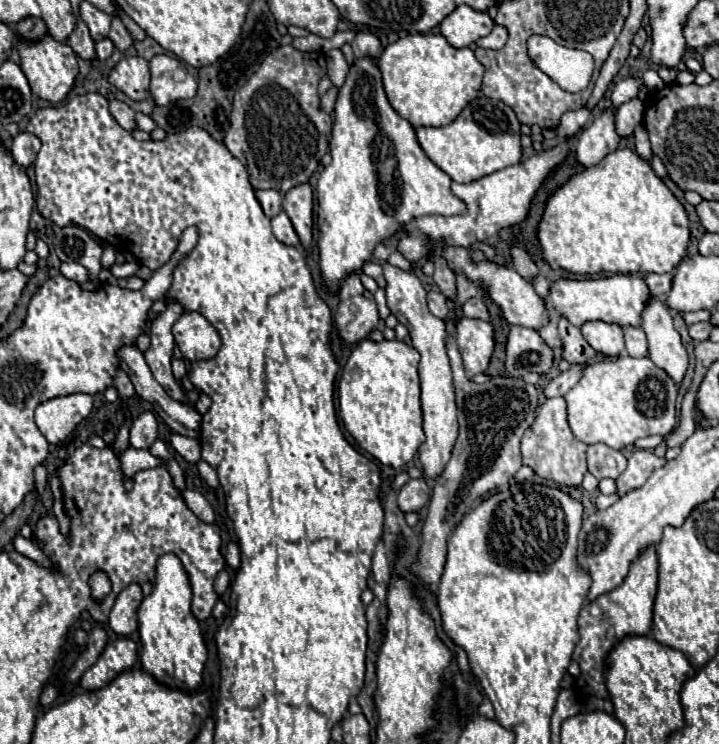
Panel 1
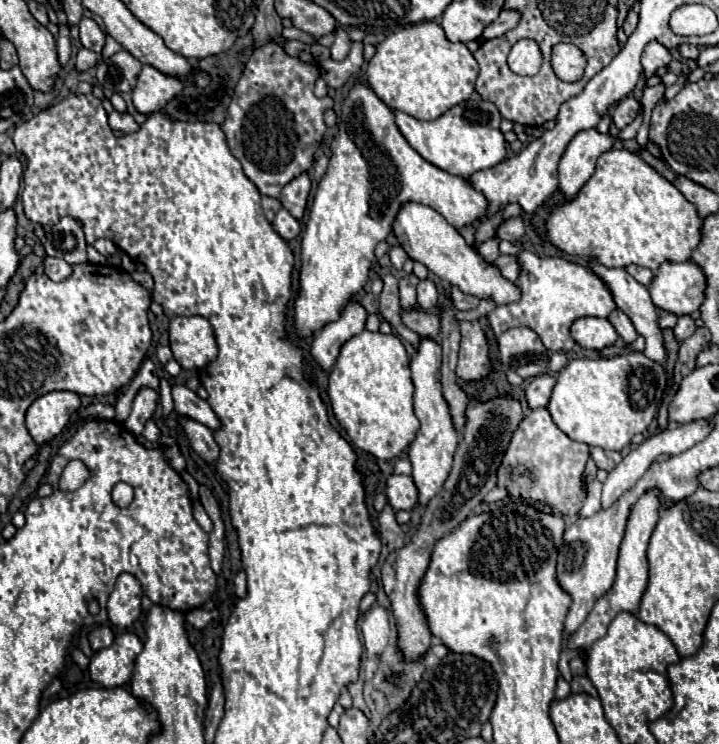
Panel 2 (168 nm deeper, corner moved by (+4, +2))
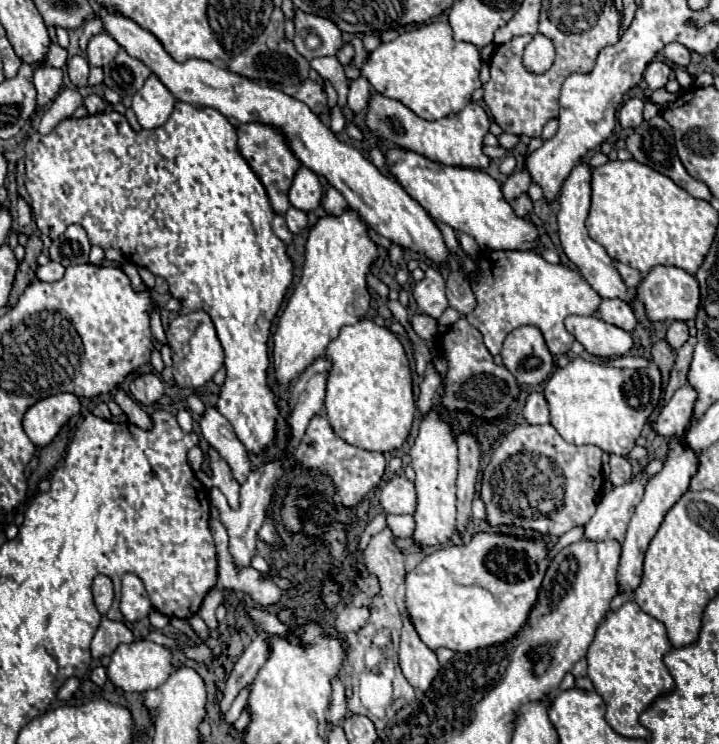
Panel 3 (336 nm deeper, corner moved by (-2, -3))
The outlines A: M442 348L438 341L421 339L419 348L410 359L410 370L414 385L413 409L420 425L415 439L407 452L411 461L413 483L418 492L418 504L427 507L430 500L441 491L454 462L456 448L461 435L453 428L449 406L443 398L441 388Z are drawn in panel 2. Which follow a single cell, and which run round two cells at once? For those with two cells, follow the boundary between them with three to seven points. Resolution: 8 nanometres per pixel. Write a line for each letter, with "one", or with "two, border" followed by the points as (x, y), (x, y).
A: one

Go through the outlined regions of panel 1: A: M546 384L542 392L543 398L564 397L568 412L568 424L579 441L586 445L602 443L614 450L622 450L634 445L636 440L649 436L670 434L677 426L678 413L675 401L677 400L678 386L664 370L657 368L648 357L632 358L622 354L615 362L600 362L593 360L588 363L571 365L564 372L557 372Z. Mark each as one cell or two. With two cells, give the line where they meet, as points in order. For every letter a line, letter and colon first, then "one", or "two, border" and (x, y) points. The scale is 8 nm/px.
A: two, border (586, 363), (576, 384), (563, 396)

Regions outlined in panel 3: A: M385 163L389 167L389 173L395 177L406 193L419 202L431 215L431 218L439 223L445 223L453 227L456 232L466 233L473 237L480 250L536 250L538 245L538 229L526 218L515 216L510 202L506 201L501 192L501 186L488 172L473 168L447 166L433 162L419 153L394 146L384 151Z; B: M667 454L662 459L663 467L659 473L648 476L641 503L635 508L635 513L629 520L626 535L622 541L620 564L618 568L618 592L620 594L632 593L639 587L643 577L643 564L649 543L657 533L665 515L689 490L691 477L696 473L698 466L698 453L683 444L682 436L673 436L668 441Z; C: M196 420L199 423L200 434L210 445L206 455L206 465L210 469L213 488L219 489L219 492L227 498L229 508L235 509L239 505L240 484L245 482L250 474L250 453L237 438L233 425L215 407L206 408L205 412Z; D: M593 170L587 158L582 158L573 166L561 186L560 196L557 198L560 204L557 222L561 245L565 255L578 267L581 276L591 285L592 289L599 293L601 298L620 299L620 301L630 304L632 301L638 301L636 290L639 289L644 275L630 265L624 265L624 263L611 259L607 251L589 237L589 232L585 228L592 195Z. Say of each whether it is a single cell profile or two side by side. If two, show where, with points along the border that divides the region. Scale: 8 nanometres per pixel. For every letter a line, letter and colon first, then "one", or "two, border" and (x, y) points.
A: one
B: one
C: two, border (210, 446), (228, 464), (231, 475), (239, 484)
D: two, border (614, 261), (614, 265), (622, 280), (635, 290)

